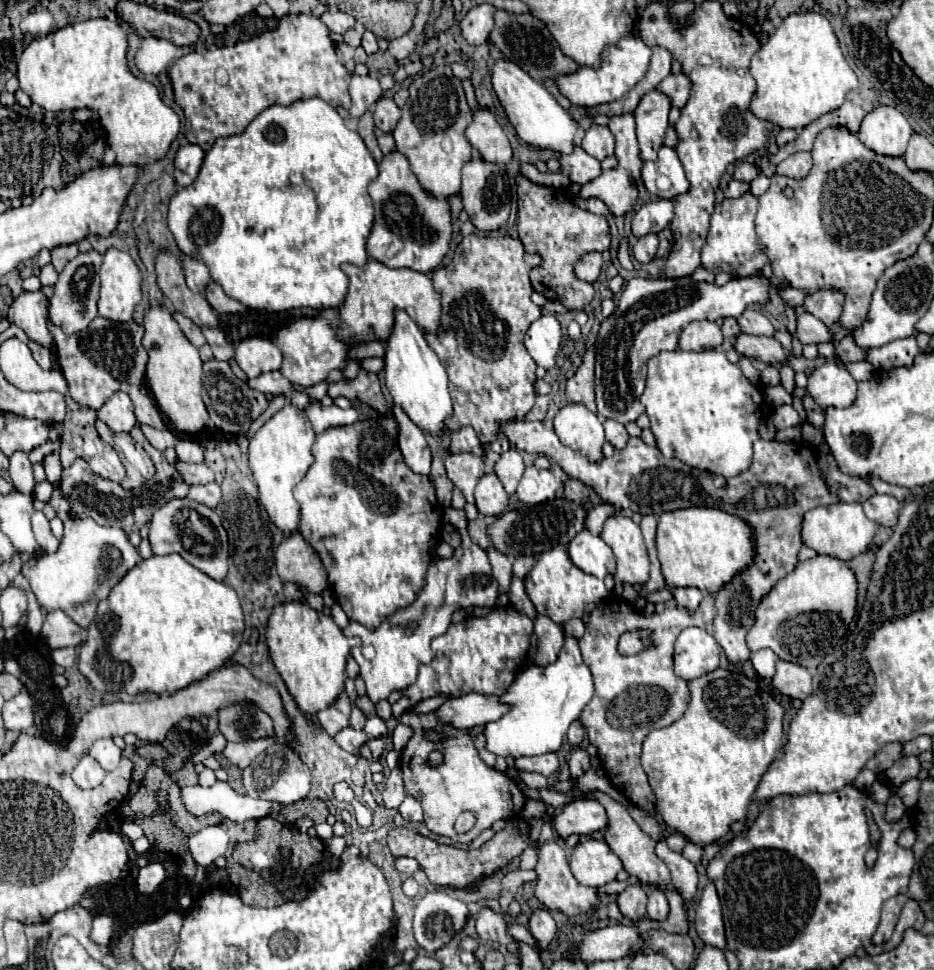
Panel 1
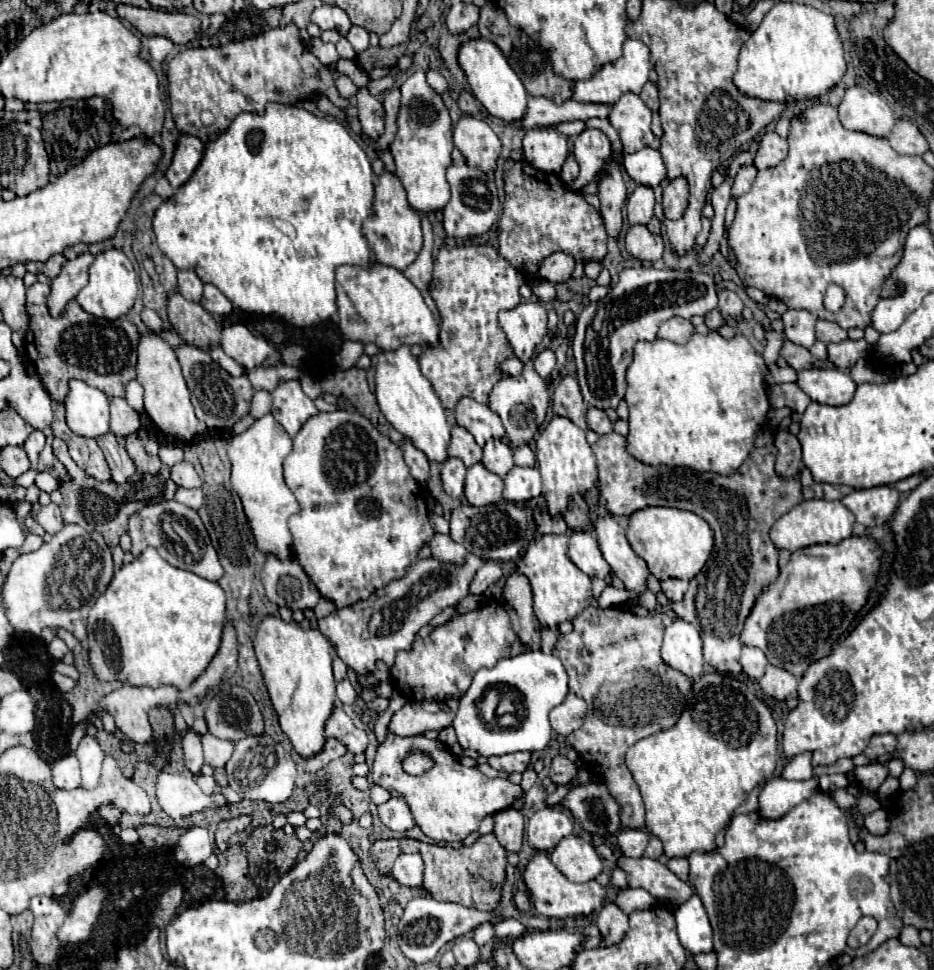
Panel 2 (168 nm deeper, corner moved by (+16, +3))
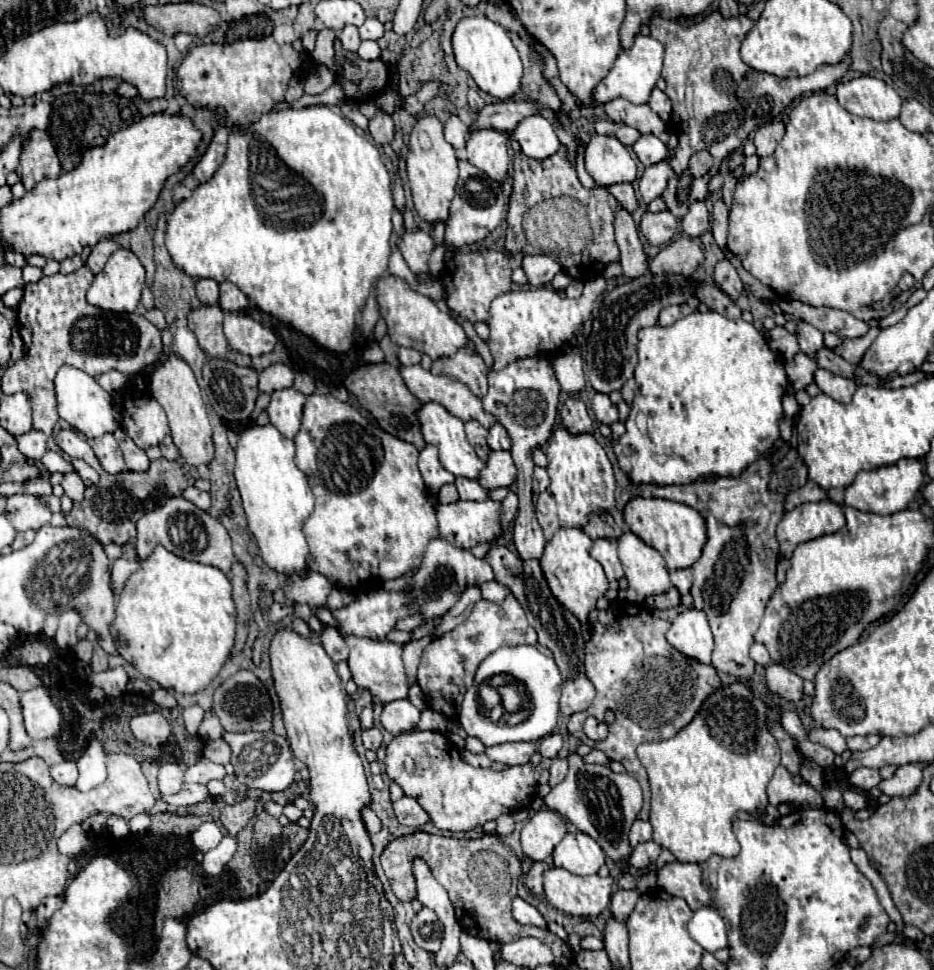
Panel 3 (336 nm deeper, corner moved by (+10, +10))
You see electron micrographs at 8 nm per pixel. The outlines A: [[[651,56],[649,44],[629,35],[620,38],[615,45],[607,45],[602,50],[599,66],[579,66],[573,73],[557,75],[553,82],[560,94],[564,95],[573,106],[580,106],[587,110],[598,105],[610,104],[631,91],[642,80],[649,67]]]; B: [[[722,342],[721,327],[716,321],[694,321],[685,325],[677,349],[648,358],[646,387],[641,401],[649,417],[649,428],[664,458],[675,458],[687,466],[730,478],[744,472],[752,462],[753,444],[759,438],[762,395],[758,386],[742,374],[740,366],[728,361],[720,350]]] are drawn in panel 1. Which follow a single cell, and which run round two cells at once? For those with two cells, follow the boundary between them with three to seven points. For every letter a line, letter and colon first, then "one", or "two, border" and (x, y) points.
A: one
B: two, border (678, 348), (694, 351), (710, 348), (719, 349)

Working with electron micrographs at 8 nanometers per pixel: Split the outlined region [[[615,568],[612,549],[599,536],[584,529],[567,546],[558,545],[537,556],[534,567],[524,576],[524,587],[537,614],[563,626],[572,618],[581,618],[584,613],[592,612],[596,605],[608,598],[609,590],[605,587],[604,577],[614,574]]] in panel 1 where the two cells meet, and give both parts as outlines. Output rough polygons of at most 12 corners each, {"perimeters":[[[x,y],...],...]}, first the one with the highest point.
{"perimeters":[[[587,529],[570,540],[569,561],[604,580],[614,574],[612,549]],[[567,546],[537,556],[523,581],[537,614],[561,626],[609,596]]]}

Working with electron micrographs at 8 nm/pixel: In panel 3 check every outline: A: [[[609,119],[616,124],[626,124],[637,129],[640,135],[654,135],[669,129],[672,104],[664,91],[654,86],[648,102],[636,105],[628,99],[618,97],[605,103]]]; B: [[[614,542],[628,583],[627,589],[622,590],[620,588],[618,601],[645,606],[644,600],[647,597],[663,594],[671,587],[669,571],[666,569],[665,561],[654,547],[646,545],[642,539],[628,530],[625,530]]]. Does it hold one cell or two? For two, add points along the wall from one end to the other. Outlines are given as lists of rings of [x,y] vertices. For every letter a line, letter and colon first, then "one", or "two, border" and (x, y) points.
A: two, border (646, 104), (663, 121), (668, 123)
B: one

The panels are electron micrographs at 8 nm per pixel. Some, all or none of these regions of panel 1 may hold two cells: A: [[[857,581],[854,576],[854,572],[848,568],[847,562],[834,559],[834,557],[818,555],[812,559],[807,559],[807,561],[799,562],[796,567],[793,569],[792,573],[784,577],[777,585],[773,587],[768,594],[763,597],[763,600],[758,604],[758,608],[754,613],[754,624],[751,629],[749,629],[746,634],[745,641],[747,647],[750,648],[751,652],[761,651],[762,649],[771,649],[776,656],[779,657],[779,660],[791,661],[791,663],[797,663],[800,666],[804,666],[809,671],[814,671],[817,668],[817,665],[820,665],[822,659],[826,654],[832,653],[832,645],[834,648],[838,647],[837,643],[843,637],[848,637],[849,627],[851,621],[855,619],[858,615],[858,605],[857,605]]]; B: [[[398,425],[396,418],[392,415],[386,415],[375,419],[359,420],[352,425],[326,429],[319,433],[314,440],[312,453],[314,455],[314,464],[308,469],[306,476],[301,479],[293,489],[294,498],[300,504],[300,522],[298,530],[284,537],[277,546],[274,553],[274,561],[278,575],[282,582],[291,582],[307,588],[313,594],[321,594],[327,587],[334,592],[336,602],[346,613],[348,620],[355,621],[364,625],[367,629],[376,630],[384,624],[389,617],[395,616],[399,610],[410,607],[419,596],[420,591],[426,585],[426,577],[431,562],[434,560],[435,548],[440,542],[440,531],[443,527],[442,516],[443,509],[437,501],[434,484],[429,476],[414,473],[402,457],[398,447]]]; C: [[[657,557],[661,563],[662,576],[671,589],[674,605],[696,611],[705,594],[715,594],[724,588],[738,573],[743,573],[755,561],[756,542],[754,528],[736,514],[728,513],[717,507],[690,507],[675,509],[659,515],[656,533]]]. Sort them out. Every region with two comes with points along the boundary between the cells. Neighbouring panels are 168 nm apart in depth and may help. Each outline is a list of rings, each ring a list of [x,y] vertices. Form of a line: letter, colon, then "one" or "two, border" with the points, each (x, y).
A: one
B: two, border (298, 529), (303, 538), (317, 552), (323, 564), (329, 586)
C: two, border (671, 589), (673, 587), (693, 586), (705, 593)

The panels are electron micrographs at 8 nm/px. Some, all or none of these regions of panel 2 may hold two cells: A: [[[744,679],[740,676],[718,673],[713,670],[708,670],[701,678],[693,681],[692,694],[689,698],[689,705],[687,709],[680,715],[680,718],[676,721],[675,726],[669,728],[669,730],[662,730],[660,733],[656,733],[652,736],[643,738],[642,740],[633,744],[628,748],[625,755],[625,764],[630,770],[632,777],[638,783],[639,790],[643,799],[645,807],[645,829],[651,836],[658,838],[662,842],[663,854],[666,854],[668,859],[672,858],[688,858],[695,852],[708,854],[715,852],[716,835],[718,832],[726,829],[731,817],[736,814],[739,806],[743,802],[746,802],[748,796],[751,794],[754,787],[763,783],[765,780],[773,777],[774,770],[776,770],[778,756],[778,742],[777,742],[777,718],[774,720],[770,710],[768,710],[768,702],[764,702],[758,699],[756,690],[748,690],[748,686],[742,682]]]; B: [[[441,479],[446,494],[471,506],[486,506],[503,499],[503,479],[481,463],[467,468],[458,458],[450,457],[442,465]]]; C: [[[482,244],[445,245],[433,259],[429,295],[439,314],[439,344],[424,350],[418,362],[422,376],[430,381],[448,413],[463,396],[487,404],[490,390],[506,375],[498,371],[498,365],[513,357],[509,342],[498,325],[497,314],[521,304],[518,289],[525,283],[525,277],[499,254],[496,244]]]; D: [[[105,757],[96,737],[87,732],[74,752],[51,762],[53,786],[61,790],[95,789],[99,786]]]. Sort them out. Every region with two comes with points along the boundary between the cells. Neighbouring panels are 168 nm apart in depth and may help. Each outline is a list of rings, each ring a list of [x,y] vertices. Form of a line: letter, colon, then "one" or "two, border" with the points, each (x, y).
A: one
B: two, border (467, 468), (463, 487), (464, 499)
C: one
D: two, border (74, 752), (79, 763), (80, 786)

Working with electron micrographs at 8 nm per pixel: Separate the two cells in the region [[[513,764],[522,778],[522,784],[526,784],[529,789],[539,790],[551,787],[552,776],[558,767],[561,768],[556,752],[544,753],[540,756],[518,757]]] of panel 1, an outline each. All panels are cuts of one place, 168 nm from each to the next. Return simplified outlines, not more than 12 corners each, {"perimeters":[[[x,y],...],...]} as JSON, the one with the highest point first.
{"perimeters":[[[556,752],[518,757],[520,772],[540,773],[549,779],[561,768]],[[520,772],[529,789],[551,787],[551,779],[540,773]]]}

